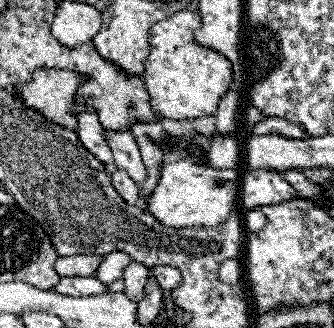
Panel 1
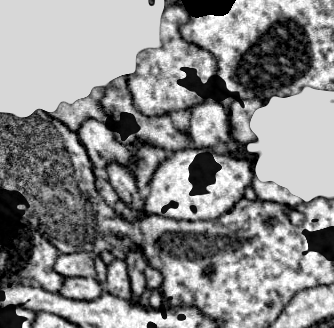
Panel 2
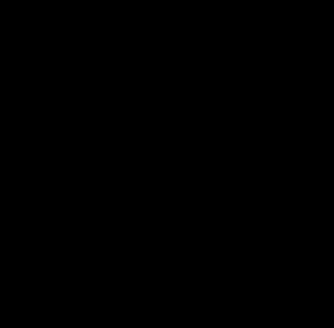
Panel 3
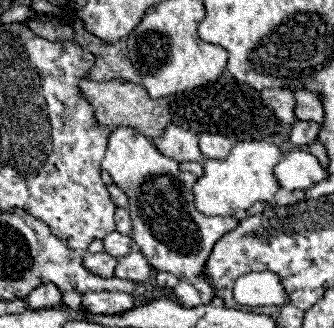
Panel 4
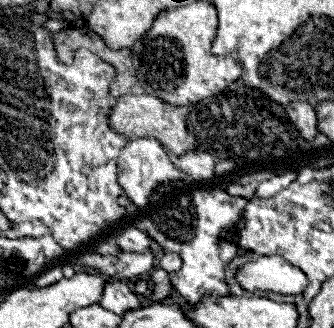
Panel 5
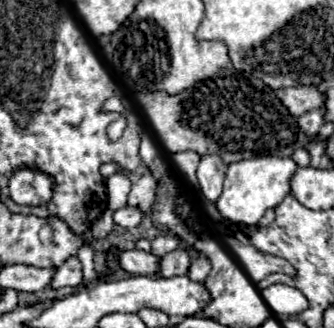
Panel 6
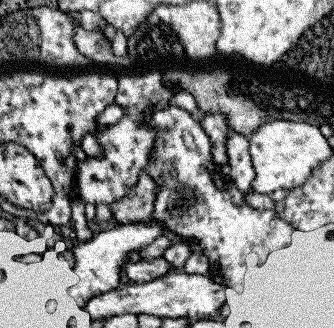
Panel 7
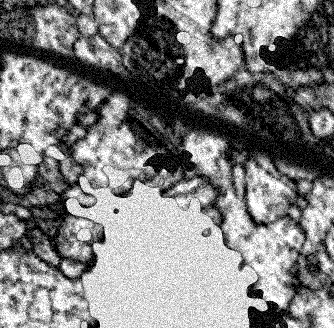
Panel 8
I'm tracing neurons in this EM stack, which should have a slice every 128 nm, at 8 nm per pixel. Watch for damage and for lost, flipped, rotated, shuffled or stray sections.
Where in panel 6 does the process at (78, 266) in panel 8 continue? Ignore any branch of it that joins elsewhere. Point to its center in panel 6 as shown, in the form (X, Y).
(19, 278)

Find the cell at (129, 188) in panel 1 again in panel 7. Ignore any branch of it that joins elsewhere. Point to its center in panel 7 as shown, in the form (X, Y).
(138, 205)

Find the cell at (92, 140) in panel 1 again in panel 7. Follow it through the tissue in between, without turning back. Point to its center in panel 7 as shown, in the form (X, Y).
(245, 248)

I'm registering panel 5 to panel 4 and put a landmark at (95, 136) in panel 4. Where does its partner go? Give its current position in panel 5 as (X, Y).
(100, 149)

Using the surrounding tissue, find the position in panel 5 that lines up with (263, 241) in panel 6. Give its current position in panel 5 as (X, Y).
(272, 208)

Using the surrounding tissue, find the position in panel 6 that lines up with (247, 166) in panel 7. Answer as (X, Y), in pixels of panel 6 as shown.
(225, 198)

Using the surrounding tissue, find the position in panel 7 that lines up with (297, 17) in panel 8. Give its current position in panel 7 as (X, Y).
(300, 29)

